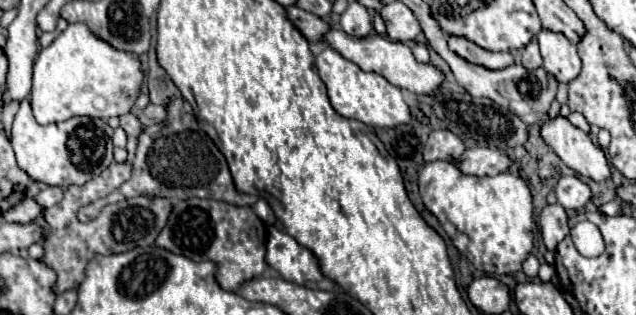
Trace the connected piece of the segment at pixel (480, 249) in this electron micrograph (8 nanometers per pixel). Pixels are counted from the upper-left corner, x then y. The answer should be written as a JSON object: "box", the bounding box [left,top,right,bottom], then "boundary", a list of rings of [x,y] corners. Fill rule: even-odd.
{"box":[419,161,533,275],"boundary":[[[433,161],[419,171],[419,193],[425,207],[439,219],[439,207],[445,217],[457,227],[459,233],[467,237],[451,237],[453,245],[465,255],[477,269],[491,275],[507,275],[521,271],[523,261],[533,251],[533,201],[527,183],[511,173],[499,173],[495,177],[473,177],[461,173],[455,163]]]}

